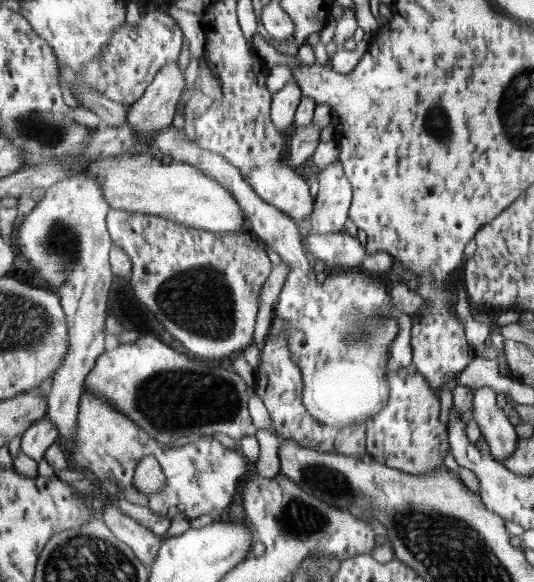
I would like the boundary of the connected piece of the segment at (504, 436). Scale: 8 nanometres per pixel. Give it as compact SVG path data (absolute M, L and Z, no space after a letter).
M489 387L473 391L473 419L479 425L479 433L490 447L490 456L495 463L503 463L513 455L518 435L515 426L509 422L505 409L497 406L496 392Z

